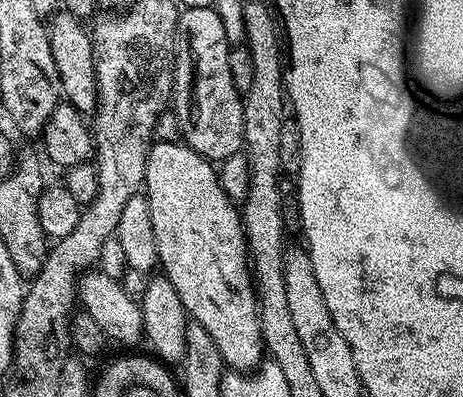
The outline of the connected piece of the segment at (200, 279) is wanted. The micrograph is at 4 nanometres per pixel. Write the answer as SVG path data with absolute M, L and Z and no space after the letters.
M154 140L145 156L143 196L149 200L151 231L155 233L155 251L160 272L179 291L186 314L211 335L221 360L233 371L252 371L261 364L261 337L257 314L257 295L253 291L251 270L247 264L245 234L238 206L229 202L223 186L217 182L212 164L200 157L188 144Z

